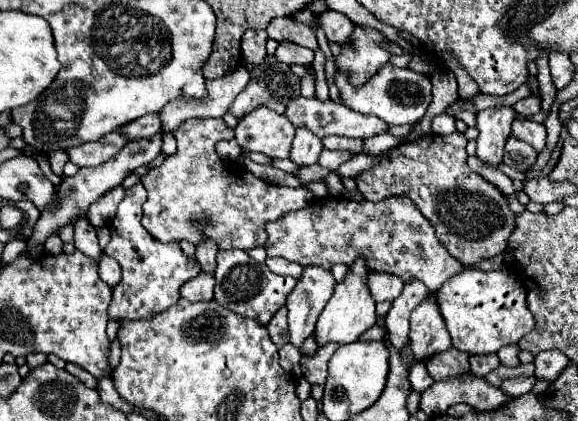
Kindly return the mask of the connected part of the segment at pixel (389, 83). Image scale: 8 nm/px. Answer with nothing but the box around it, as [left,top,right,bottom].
[334,63,432,125]

